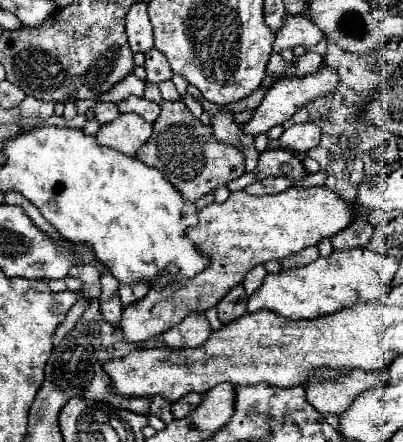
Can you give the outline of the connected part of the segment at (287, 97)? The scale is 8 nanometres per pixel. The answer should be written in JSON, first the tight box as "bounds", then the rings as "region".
{"bounds":[244,65,338,135],"region":[[[322,65],[316,73],[306,73],[302,77],[282,77],[282,79],[274,81],[272,87],[266,91],[264,101],[256,107],[254,117],[244,125],[244,131],[250,135],[258,135],[258,133],[266,133],[274,125],[282,125],[306,103],[310,103],[322,95],[330,95],[330,91],[334,91],[336,83],[338,83],[338,71],[332,67],[326,67],[326,65]]]}

